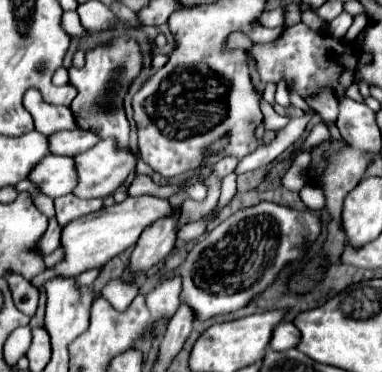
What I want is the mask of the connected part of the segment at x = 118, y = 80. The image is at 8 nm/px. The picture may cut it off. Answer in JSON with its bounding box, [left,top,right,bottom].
[68,37,142,149]

